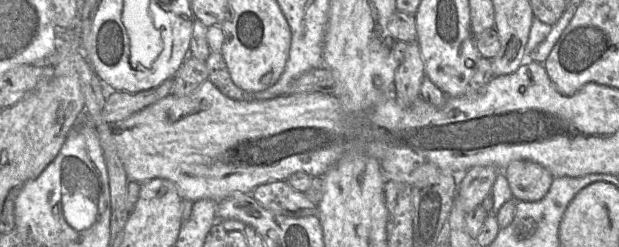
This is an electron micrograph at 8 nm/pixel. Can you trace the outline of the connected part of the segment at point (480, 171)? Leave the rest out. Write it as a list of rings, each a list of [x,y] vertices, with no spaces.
[[[473,166],[464,173],[455,201],[465,212],[480,205],[491,194],[499,170],[494,166]]]

